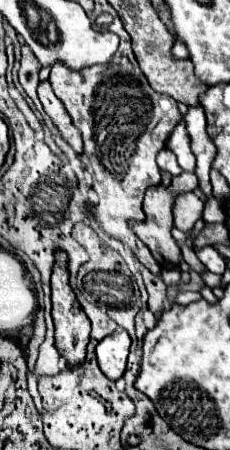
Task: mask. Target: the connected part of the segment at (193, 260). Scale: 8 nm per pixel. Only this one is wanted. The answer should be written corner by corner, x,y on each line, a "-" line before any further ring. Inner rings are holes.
181,243
180,245
181,253
183,260
196,272
202,273
206,270
205,266
201,263
201,261
197,258
194,250
188,247
185,243

